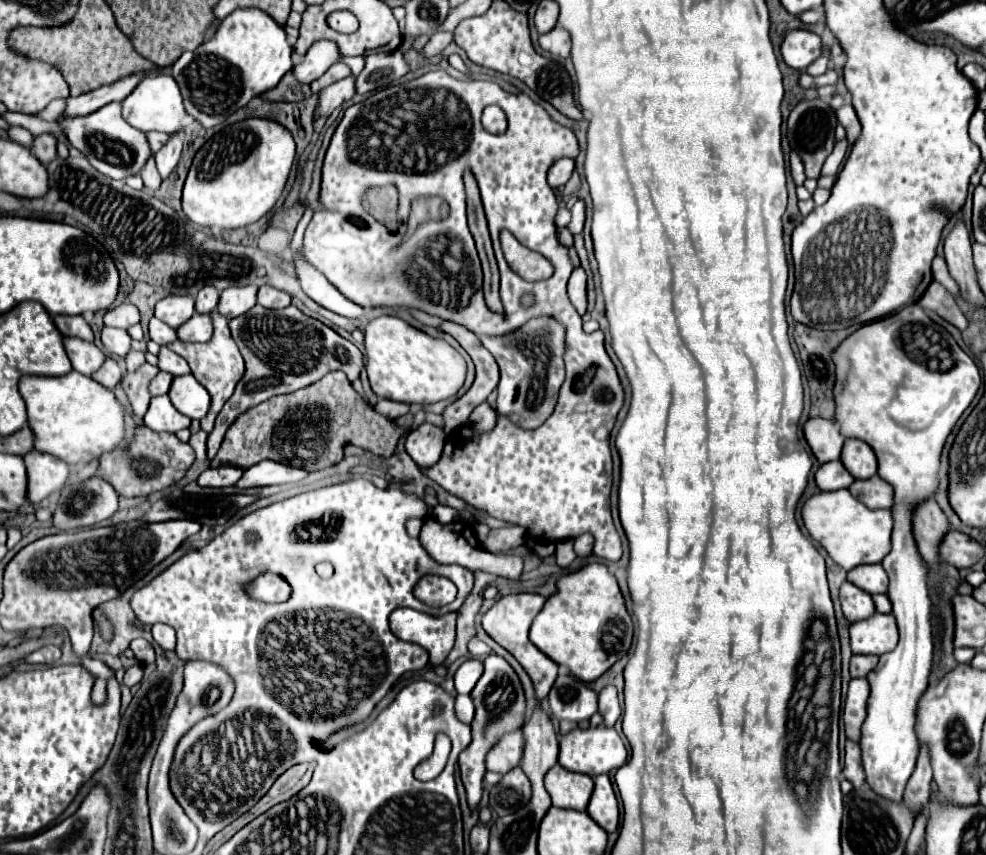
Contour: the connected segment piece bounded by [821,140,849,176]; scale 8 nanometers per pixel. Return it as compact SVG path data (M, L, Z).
M841 140L841 142L837 142L837 144L835 144L833 152L829 154L829 158L827 158L827 160L825 160L825 164L823 164L821 176L835 176L835 174L839 172L841 162L843 162L845 152L847 152L847 146L849 146L849 142L847 142L847 140Z

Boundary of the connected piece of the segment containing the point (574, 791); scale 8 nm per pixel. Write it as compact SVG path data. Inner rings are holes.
M555 764L545 774L545 788L557 808L585 810L593 794L593 778L577 772L569 772Z

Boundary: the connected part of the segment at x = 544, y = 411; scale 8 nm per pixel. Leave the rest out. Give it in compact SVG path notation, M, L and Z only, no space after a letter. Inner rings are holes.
M533 318L519 330L489 338L481 336L483 346L495 356L501 368L501 382L499 382L499 396L497 396L497 414L511 418L515 424L533 430L539 428L553 412L557 404L559 388L565 380L565 366L563 366L563 352L565 352L565 334L563 326L553 318Z

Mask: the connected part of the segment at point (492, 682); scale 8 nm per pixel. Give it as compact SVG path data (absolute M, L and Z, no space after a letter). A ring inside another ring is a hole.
M489 654L485 658L485 672L479 678L477 686L471 692L473 704L475 704L475 718L471 722L473 728L473 740L469 748L465 748L459 754L459 768L461 768L461 780L467 790L467 800L471 806L477 806L483 794L483 778L485 778L485 758L487 752L503 738L507 732L515 732L525 722L525 694L519 682L519 676L515 670L497 654Z

